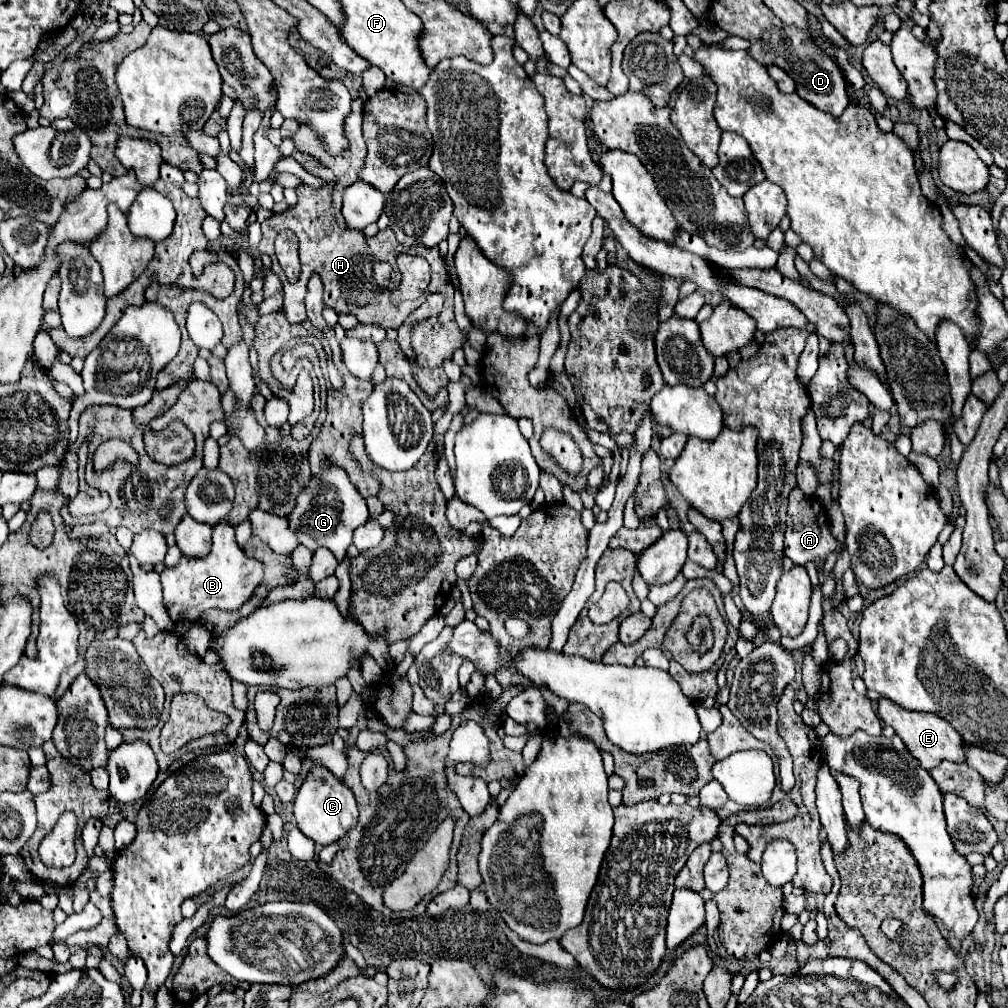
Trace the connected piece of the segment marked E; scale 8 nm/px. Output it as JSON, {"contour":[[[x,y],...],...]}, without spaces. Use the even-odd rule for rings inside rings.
{"contour":[[[884,697],[878,701],[878,715],[880,715],[880,719],[886,725],[894,727],[896,735],[904,741],[904,745],[908,747],[908,751],[912,753],[912,757],[918,759],[920,767],[924,767],[926,771],[932,771],[944,759],[946,761],[954,761],[954,763],[966,763],[966,759],[964,759],[964,741],[952,729],[952,725],[948,721],[940,719],[938,715],[906,711],[900,705],[896,705],[896,703],[892,703],[890,699],[884,699]]]}

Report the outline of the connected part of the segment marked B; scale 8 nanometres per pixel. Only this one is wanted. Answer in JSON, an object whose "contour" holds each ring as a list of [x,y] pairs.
{"contour":[[[216,525],[212,531],[212,551],[206,559],[182,557],[178,565],[166,567],[160,573],[164,607],[172,621],[196,623],[208,609],[238,609],[250,599],[258,583],[262,581],[262,565],[256,559],[246,557],[238,547],[232,525]]]}

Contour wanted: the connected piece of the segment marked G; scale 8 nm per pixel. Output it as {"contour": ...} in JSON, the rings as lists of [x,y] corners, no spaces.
{"contour":[[[324,461],[322,473],[312,475],[306,489],[298,495],[294,511],[288,515],[288,525],[302,537],[302,543],[314,551],[316,547],[332,547],[332,553],[338,561],[346,557],[346,549],[352,543],[352,531],[368,521],[368,507],[364,497],[352,487],[346,471]]]}

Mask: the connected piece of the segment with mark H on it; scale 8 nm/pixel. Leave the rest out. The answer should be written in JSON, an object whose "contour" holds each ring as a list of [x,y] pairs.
{"contour":[[[354,99],[354,101],[352,101],[352,111],[348,113],[348,119],[344,119],[344,133],[348,135],[348,141],[350,141],[348,151],[344,151],[344,155],[328,155],[326,159],[322,159],[324,165],[334,171],[336,179],[334,179],[332,183],[328,183],[326,187],[322,187],[322,189],[310,189],[310,187],[306,187],[306,185],[298,187],[298,191],[296,191],[296,193],[298,193],[298,203],[296,203],[294,207],[286,209],[284,213],[274,213],[270,219],[262,221],[262,241],[260,241],[260,247],[258,247],[258,249],[260,249],[262,253],[268,253],[268,255],[272,257],[272,267],[280,267],[280,263],[278,263],[278,259],[276,259],[276,255],[274,255],[274,237],[276,237],[278,233],[290,229],[290,231],[296,233],[296,237],[298,237],[298,241],[300,241],[302,275],[300,275],[300,279],[298,279],[296,283],[288,283],[286,279],[282,279],[282,285],[284,285],[284,307],[282,307],[282,309],[284,309],[284,315],[286,315],[286,319],[288,319],[290,323],[302,323],[302,321],[307,319],[305,308],[306,281],[308,281],[310,275],[314,273],[314,259],[318,259],[316,271],[320,273],[320,277],[322,277],[322,281],[324,281],[324,303],[326,303],[326,307],[330,307],[330,309],[334,309],[334,311],[338,311],[338,313],[352,313],[352,315],[358,317],[360,323],[372,323],[372,325],[382,325],[382,327],[386,327],[386,329],[398,329],[416,307],[420,306],[416,301],[402,301],[398,303],[398,305],[394,305],[394,303],[390,301],[390,293],[380,289],[383,288],[392,291],[397,286],[396,277],[398,267],[396,255],[398,255],[400,251],[404,251],[404,249],[402,249],[402,245],[398,245],[398,241],[396,241],[396,237],[394,237],[394,231],[392,231],[390,227],[387,227],[385,230],[379,231],[374,237],[364,237],[362,231],[356,231],[356,229],[352,229],[352,227],[348,227],[348,225],[344,223],[344,217],[341,213],[344,189],[346,189],[348,185],[352,185],[352,181],[359,180],[359,177],[354,179],[354,175],[358,175],[358,169],[362,167],[362,161],[364,161],[364,157],[366,157],[366,143],[364,143],[364,139],[362,139],[362,129],[360,129],[360,125],[362,125],[362,105],[364,105],[364,103],[362,103],[360,99]]]}

